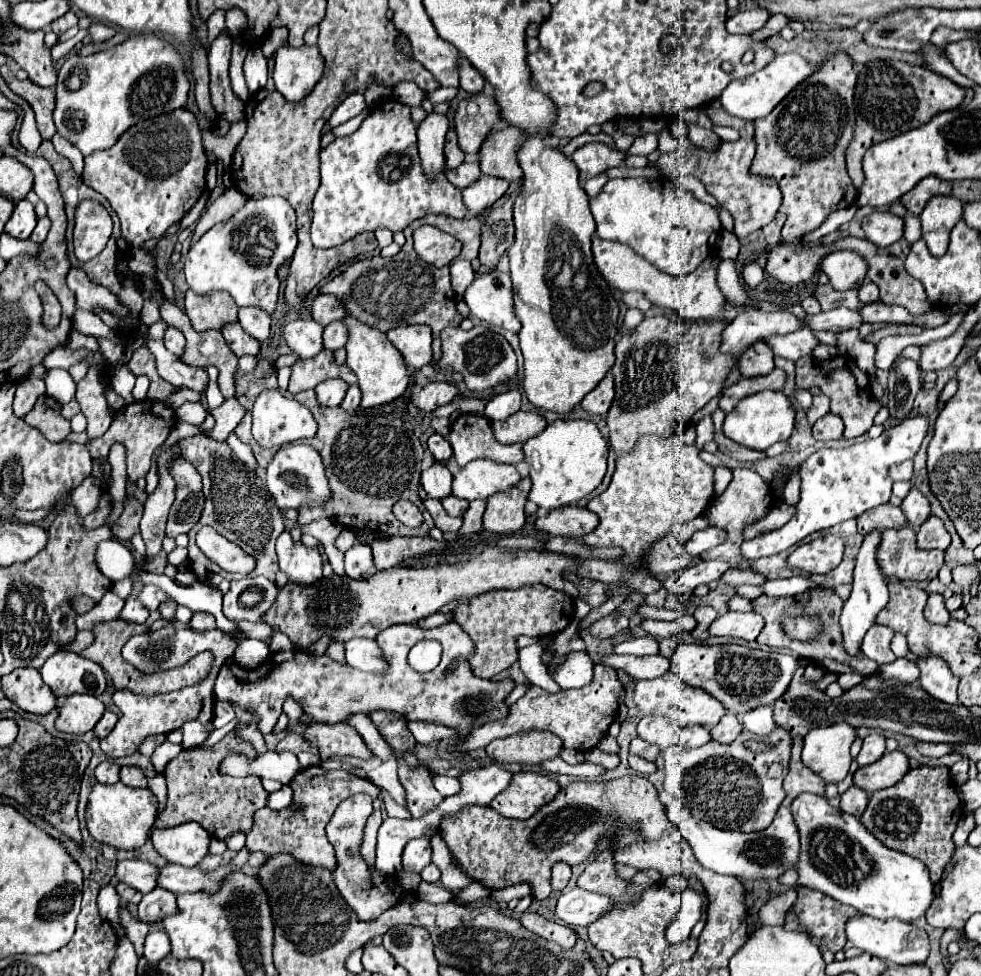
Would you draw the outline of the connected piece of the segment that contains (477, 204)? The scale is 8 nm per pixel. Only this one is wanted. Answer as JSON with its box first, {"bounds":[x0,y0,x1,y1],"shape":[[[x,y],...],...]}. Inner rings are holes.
{"bounds":[462,176,508,216],"shape":[[[480,176],[474,184],[462,190],[462,196],[470,216],[478,216],[486,208],[490,208],[496,200],[500,200],[506,190],[508,190],[506,180],[494,176]]]}

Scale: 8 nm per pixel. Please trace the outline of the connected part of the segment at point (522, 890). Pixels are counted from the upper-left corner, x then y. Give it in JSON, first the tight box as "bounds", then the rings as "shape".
{"bounds":[491,883,531,902],"shape":[[[527,883],[517,884],[508,888],[492,891],[491,899],[495,902],[510,902],[515,898],[524,898],[524,896],[530,895],[531,888]]]}

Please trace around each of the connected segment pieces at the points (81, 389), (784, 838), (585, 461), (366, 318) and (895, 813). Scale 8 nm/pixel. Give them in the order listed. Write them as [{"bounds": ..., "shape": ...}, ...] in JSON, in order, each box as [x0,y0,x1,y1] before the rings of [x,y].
[{"bounds":[76,366,112,440],"shape":[[[96,366],[90,368],[88,374],[78,382],[76,400],[82,408],[82,414],[88,418],[86,432],[90,440],[102,436],[112,422],[112,416],[108,414],[108,404],[104,398],[104,388],[106,388],[106,382],[102,380]]]},{"bounds":[666,800,800,880],"shape":[[[674,800],[666,804],[670,820],[678,826],[680,834],[690,842],[696,860],[718,874],[736,876],[742,880],[778,880],[786,870],[794,870],[800,852],[798,826],[794,824],[792,812],[786,806],[780,806],[776,818],[766,830],[760,832],[736,832],[736,830],[720,830],[708,822],[696,820],[682,802]]]},{"bounds":[524,418,608,510],"shape":[[[558,418],[552,424],[548,424],[544,432],[540,432],[524,444],[524,454],[524,460],[530,466],[532,480],[528,500],[532,500],[538,508],[552,510],[578,502],[602,482],[606,474],[608,442],[592,420]]]},{"bounds":[320,228,464,360],"shape":[[[406,228],[406,244],[402,250],[392,258],[372,256],[362,258],[348,266],[346,272],[336,276],[334,280],[326,282],[320,288],[320,294],[338,296],[344,304],[348,316],[374,326],[382,332],[388,332],[394,326],[408,326],[408,324],[428,324],[432,328],[432,354],[434,360],[440,356],[440,332],[446,326],[460,326],[464,316],[456,310],[454,292],[450,286],[450,272],[448,266],[434,268],[426,264],[412,248],[412,232],[416,228]]]},{"bounds":[860,766,962,884],"shape":[[[918,766],[912,768],[898,784],[874,792],[860,820],[884,846],[922,860],[930,870],[930,880],[938,884],[944,866],[954,854],[956,846],[952,842],[952,834],[962,814],[962,802],[950,778],[950,770],[946,766]]]}]

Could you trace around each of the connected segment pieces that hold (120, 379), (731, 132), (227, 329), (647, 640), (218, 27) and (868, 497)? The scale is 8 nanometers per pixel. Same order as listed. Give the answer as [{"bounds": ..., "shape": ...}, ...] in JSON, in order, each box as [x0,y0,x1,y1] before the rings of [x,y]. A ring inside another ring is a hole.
[{"bounds":[112,368,138,404],"shape":[[[118,368],[112,376],[112,386],[116,390],[118,396],[122,396],[126,400],[126,404],[132,404],[132,402],[138,402],[132,398],[132,388],[134,388],[134,380],[136,376],[132,372],[128,372],[128,368]]]},{"bounds":[713,125,739,142],"shape":[[[715,125],[713,131],[720,137],[722,141],[734,142],[739,139],[739,131],[732,127]]]},{"bounds":[222,322,260,358],"shape":[[[234,322],[234,324],[226,324],[226,326],[222,328],[222,336],[224,336],[228,348],[230,348],[238,358],[244,356],[244,354],[258,356],[260,342],[254,340],[250,334],[246,334],[238,322]]]},{"bounds":[614,636,658,656],"shape":[[[636,636],[630,640],[624,640],[622,644],[614,646],[616,654],[634,654],[634,656],[650,656],[658,654],[658,642],[654,636]]]},{"bounds":[206,10,226,40],"shape":[[[218,10],[218,12],[210,14],[210,18],[206,20],[206,24],[208,24],[208,40],[214,40],[226,28],[226,24],[224,24],[224,12]]]},{"bounds":[742,416,928,560],"shape":[[[916,416],[904,420],[900,426],[884,430],[876,440],[868,438],[848,448],[822,448],[814,452],[806,462],[800,464],[798,470],[802,478],[800,486],[802,498],[796,506],[798,508],[796,516],[786,526],[766,534],[758,534],[756,538],[744,542],[742,554],[750,560],[778,554],[818,530],[832,528],[842,520],[858,518],[862,512],[876,508],[878,504],[886,504],[892,492],[892,480],[886,474],[888,468],[892,464],[900,464],[912,458],[918,452],[920,442],[926,436],[926,430],[928,430],[926,416]]]}]

